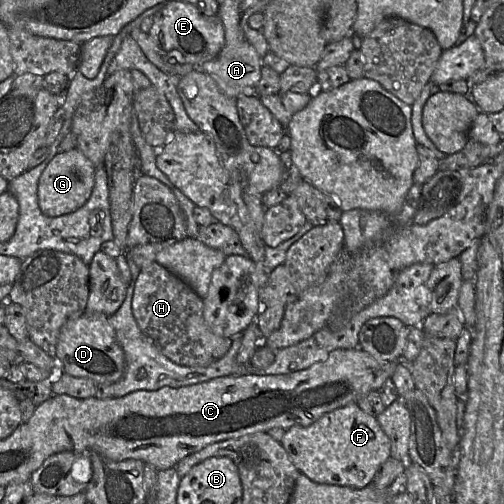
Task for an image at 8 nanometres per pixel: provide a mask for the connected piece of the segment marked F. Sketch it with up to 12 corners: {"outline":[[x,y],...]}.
{"outline":[[356,403],[280,441],[311,481],[362,489],[390,440]]}

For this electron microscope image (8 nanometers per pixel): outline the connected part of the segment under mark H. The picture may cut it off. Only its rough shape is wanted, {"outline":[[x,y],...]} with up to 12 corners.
{"outline":[[156,262],[140,269],[132,313],[169,360],[207,366],[232,340],[203,299]]}

